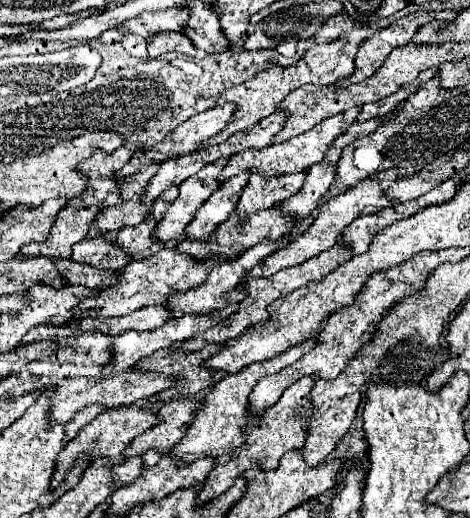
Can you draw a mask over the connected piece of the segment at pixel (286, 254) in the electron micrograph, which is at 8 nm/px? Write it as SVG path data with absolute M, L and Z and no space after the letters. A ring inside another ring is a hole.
M365 179L365 181L357 183L353 189L345 191L345 193L341 193L341 195L337 195L337 197L331 197L331 199L319 209L317 219L313 221L313 225L311 225L303 235L299 235L295 241L291 241L285 249L275 251L273 255L269 255L263 263L255 265L255 267L245 275L243 283L249 281L249 279L253 279L253 277L271 277L271 275L275 275L277 271L281 271L281 269L285 269L285 267L295 267L295 265L299 265L299 263L305 263L307 259L311 259L311 257L327 251L327 249L333 247L335 243L339 243L341 231L343 231L351 221L355 221L357 217L361 217L361 215L373 215L373 213L377 213L377 211L381 211L381 209L385 209L385 207L393 207L393 205L395 205L395 203L391 203L389 199L383 197L383 189L381 189L379 181L375 181L375 179Z

